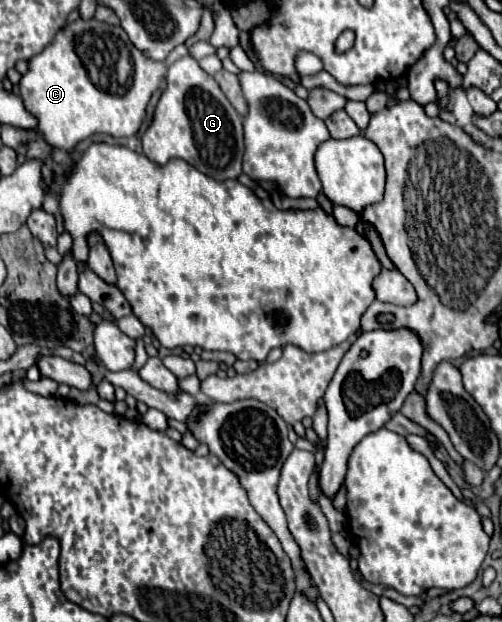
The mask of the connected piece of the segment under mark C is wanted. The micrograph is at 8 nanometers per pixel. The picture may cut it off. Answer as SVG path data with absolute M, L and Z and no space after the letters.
M78 17L72 23L62 25L48 47L28 59L28 71L20 79L20 97L30 113L40 121L40 133L56 149L74 151L74 145L82 139L88 139L96 133L106 133L112 137L132 137L142 125L144 109L150 101L150 95L158 89L160 81L166 75L166 63L152 63L144 51L140 51L118 25L108 25L98 19L84 21Z

